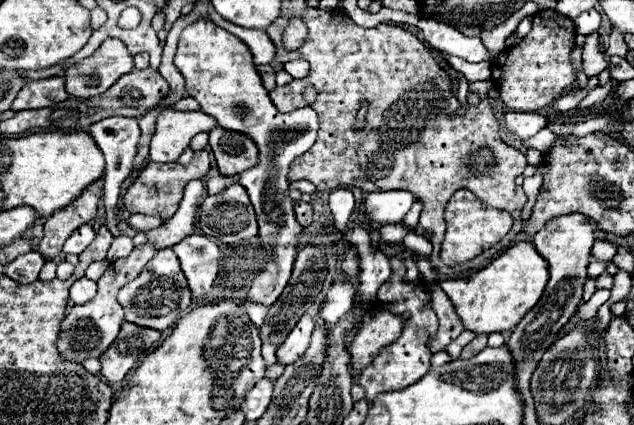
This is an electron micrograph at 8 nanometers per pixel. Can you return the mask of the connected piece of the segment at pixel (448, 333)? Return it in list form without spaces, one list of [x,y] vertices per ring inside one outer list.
[[[437,282],[427,284],[427,292],[431,296],[431,306],[439,316],[439,332],[435,340],[429,342],[429,346],[431,346],[431,352],[439,352],[439,350],[445,350],[447,344],[451,344],[463,332],[463,322],[453,302],[449,300],[449,296],[441,290]]]

